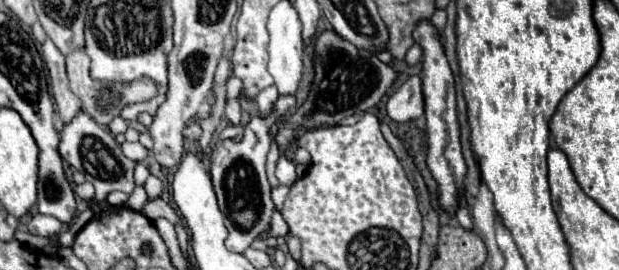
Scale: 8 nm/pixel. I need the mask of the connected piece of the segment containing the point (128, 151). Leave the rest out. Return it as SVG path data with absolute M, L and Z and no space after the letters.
M125 141L123 143L123 153L125 153L125 157L129 157L129 159L133 159L133 161L143 161L145 157L147 157L147 149L137 141L137 143L129 143L129 141Z

